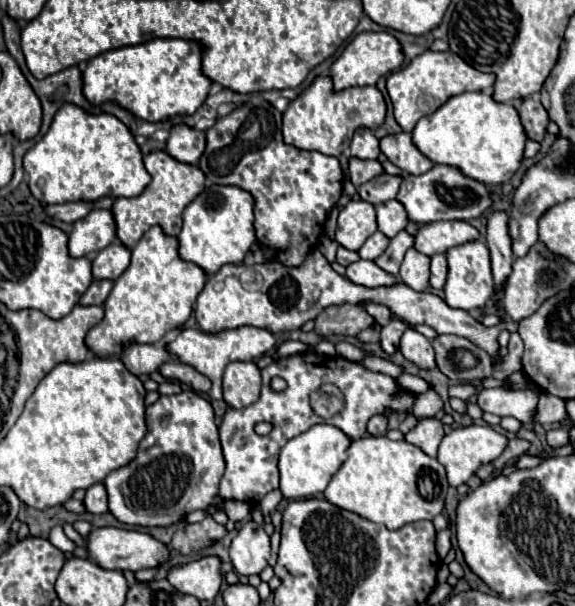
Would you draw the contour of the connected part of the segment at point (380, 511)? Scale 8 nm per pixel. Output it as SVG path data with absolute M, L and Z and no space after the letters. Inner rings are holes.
M387 437L355 439L347 449L347 461L331 477L325 499L345 511L353 511L387 529L401 529L407 523L433 519L445 507L447 477L437 459L425 455L407 441L391 441Z

